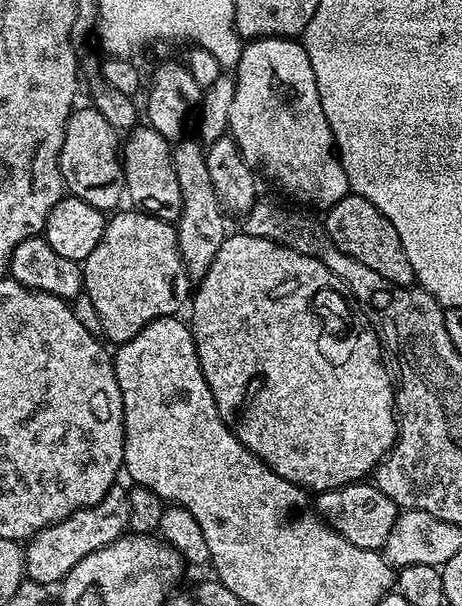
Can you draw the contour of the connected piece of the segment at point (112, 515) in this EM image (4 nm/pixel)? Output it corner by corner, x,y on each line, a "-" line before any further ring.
115,486
95,506
81,508
67,518
47,526
42,532
37,532
24,545
26,577
46,586
60,585
75,562
83,562
87,554
95,554
95,550
103,550
103,546
114,544
118,538
126,535
130,514
128,491
124,487
121,489
121,486

